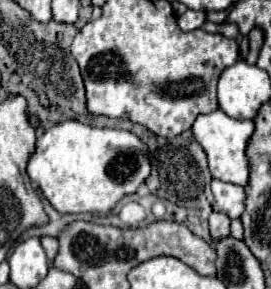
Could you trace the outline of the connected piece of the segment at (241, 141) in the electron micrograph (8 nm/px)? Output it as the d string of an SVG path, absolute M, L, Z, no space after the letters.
M217 108L215 112L209 114L199 114L191 126L191 132L195 136L195 140L201 144L201 148L207 154L209 160L209 172L213 174L213 178L223 180L223 182L231 182L231 184L247 184L247 158L245 158L245 146L247 140L253 132L253 122L251 120L237 120L237 118L229 118L221 108Z

